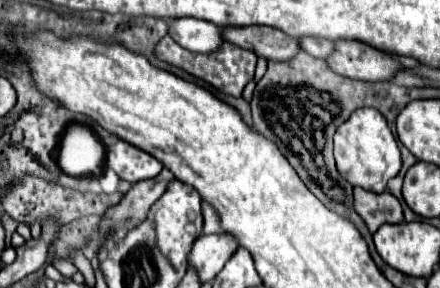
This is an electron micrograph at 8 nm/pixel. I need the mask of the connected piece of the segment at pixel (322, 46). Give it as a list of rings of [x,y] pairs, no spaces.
[[[302,37],[302,39],[298,39],[298,43],[302,45],[302,51],[310,53],[312,57],[320,57],[320,59],[328,57],[334,49],[332,41],[320,39],[320,37]]]

